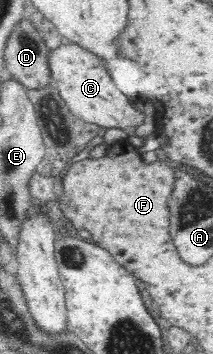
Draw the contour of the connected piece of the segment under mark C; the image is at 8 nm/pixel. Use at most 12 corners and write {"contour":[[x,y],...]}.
{"contour":[[77,44],[49,51],[70,111],[101,128],[136,128],[144,113],[105,65]]}

